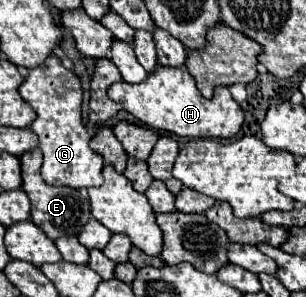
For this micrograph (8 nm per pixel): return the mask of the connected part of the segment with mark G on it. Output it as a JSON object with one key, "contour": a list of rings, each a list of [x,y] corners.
{"contour":[[[51,55],[47,61],[35,69],[29,69],[27,79],[19,89],[21,97],[35,109],[37,119],[31,129],[39,137],[39,147],[43,151],[43,167],[41,175],[47,185],[63,185],[71,189],[89,189],[101,185],[103,157],[91,151],[89,141],[91,135],[81,119],[81,83],[79,77],[67,71],[61,61]]]}

